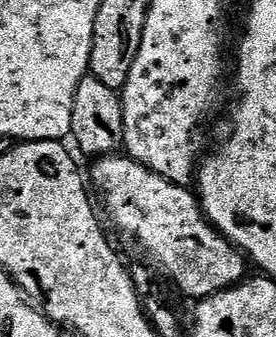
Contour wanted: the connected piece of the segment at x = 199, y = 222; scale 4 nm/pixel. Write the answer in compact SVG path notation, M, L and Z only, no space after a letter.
M125 154L104 155L94 167L94 183L102 194L102 203L118 231L142 246L142 251L154 262L154 267L166 279L171 279L188 298L201 301L211 295L236 287L247 278L248 260L234 244L218 232L202 212L202 204L189 186L173 183Z

